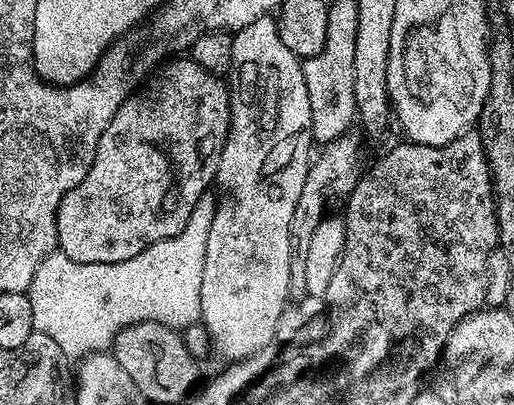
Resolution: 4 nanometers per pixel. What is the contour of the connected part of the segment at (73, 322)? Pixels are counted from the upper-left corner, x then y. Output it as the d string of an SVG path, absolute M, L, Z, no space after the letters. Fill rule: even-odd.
M205 192L180 234L156 242L136 254L136 258L124 262L81 264L63 252L49 252L44 262L40 262L28 289L35 329L48 334L66 356L83 358L91 352L107 351L120 329L129 324L155 320L181 330L199 323L204 250L208 246L208 230L215 207L215 193Z

